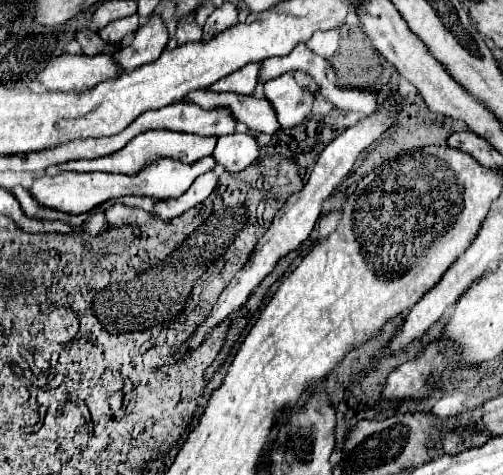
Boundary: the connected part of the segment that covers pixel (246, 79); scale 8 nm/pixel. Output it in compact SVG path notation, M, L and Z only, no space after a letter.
M249 64L243 66L241 70L221 78L219 82L215 82L213 86L209 86L209 90L213 92L237 92L237 94L253 94L253 90L257 88L257 74L261 72L261 64Z

